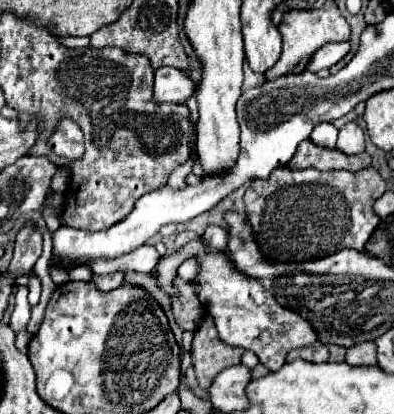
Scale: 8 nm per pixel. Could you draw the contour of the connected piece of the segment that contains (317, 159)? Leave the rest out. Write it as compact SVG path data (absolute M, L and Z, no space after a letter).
M310 139L302 141L302 145L298 147L296 155L292 157L292 161L288 163L290 169L320 169L320 171L336 171L336 169L344 169L344 171L360 171L370 167L370 155L362 153L362 155L344 155L338 149L328 149L328 147L320 147L316 143L312 143Z

